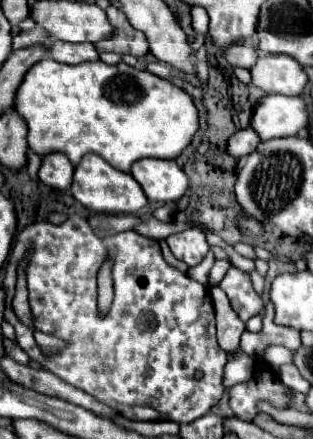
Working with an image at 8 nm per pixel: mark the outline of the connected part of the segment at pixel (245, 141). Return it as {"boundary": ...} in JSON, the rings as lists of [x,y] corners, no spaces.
{"boundary":[[[247,127],[247,129],[241,129],[241,131],[235,131],[229,141],[227,141],[227,155],[233,157],[233,159],[243,159],[247,157],[251,151],[255,151],[259,145],[259,137],[257,133]]]}

